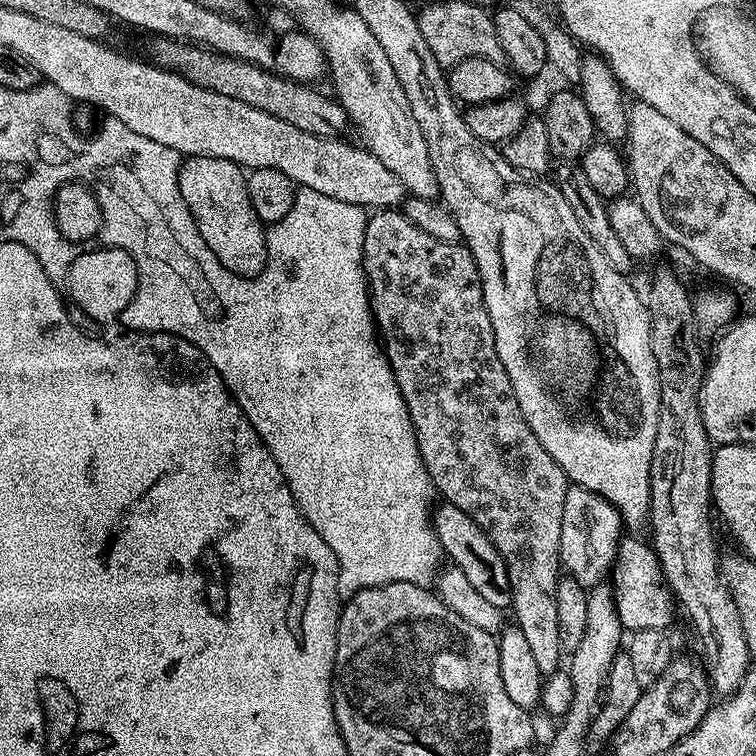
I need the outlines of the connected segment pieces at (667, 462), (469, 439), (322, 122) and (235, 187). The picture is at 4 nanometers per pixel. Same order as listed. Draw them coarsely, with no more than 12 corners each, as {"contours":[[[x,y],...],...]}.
{"contours":[[[646,291],[660,383],[650,545],[717,697],[750,653],[708,525],[693,297]],[[376,210],[364,278],[420,457],[561,667],[570,481],[472,251]],[[158,36],[151,63],[322,138],[340,101],[257,64]],[[189,156],[182,198],[237,278],[268,260],[245,169]]]}

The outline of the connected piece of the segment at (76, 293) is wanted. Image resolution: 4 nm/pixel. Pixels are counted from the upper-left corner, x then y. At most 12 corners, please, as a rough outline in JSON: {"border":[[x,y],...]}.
{"border":[[128,251],[77,253],[69,301],[101,326],[119,323],[140,275]]}

